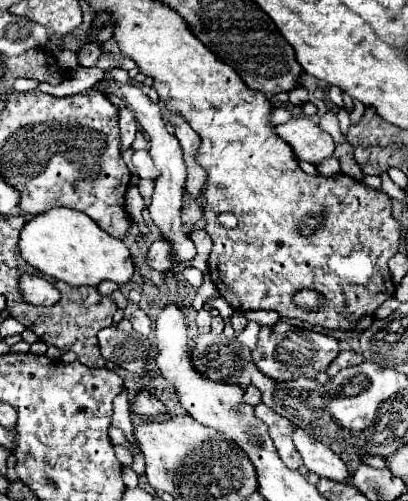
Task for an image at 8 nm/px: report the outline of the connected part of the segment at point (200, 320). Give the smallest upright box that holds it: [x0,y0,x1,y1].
[196,309,212,334]

